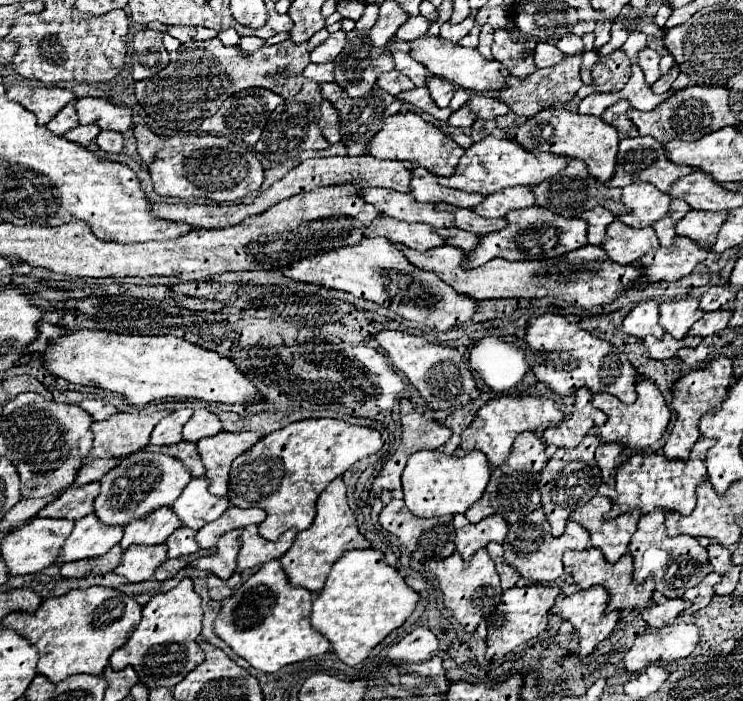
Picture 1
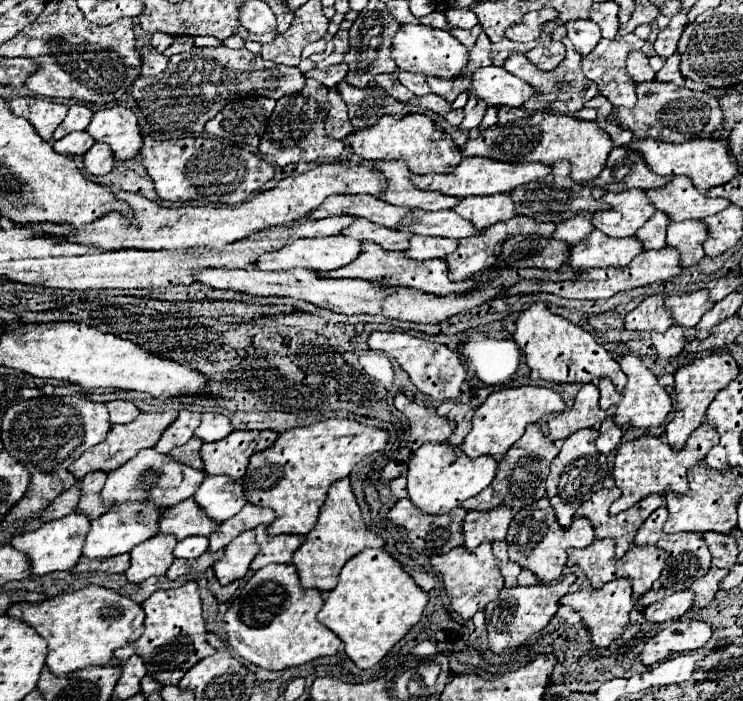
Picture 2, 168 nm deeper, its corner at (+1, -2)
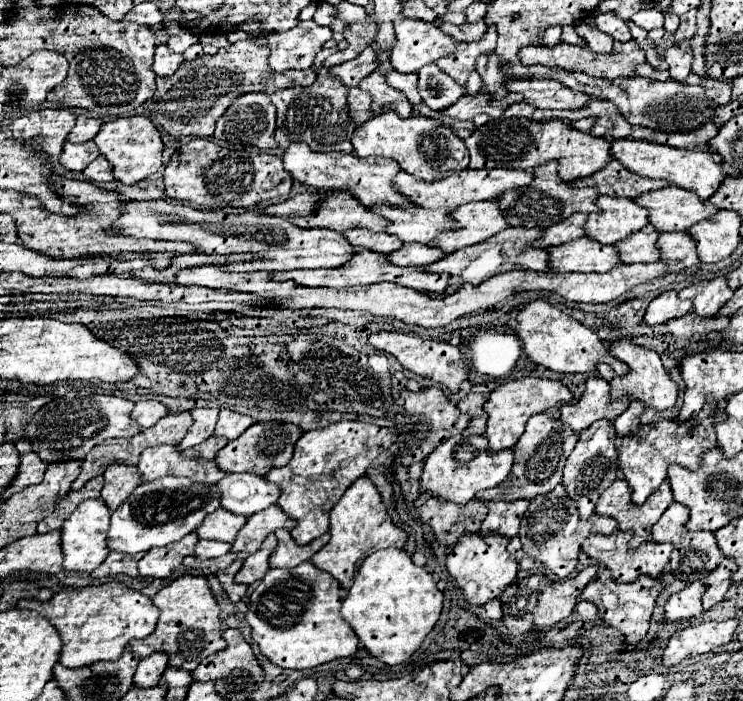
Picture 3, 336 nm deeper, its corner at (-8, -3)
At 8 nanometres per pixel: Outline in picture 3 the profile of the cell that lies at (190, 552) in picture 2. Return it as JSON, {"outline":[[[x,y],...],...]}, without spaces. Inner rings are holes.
{"outline":[[[198,541],[194,547],[194,555],[200,559],[220,557],[228,551],[230,551],[230,543],[224,543],[224,541]]]}

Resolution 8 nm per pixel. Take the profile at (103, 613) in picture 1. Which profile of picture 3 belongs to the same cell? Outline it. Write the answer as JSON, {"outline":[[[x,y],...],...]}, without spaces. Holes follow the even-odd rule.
{"outline":[[[118,581],[98,587],[60,591],[44,603],[36,599],[22,599],[16,607],[24,611],[36,611],[56,627],[62,639],[60,663],[68,669],[92,665],[98,661],[116,661],[124,653],[126,643],[148,637],[156,629],[156,621],[160,617],[160,611],[152,599]]]}

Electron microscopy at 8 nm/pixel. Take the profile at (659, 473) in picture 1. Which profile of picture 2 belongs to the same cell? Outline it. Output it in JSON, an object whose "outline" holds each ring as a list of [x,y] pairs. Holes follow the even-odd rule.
{"outline":[[[701,424],[691,438],[687,440],[687,444],[675,452],[663,438],[659,436],[641,436],[633,442],[623,442],[615,454],[615,482],[617,488],[621,488],[621,498],[615,500],[611,504],[611,514],[619,514],[627,508],[631,508],[633,504],[637,504],[639,500],[643,500],[649,494],[665,494],[667,490],[673,490],[677,494],[687,494],[689,486],[687,486],[687,470],[691,466],[695,466],[697,462],[701,462],[705,458],[705,454],[719,442],[719,434],[713,426],[709,424]]]}

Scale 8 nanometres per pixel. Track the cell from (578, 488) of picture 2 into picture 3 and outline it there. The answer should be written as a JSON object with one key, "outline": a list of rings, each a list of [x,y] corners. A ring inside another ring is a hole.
{"outline":[[[598,421],[592,423],[588,429],[584,429],[578,435],[578,443],[572,451],[572,455],[566,459],[564,465],[564,479],[562,485],[566,487],[566,493],[572,501],[578,503],[580,519],[588,519],[594,513],[594,505],[602,491],[606,491],[616,481],[616,469],[618,469],[618,453],[614,447],[616,431],[612,421]]]}

